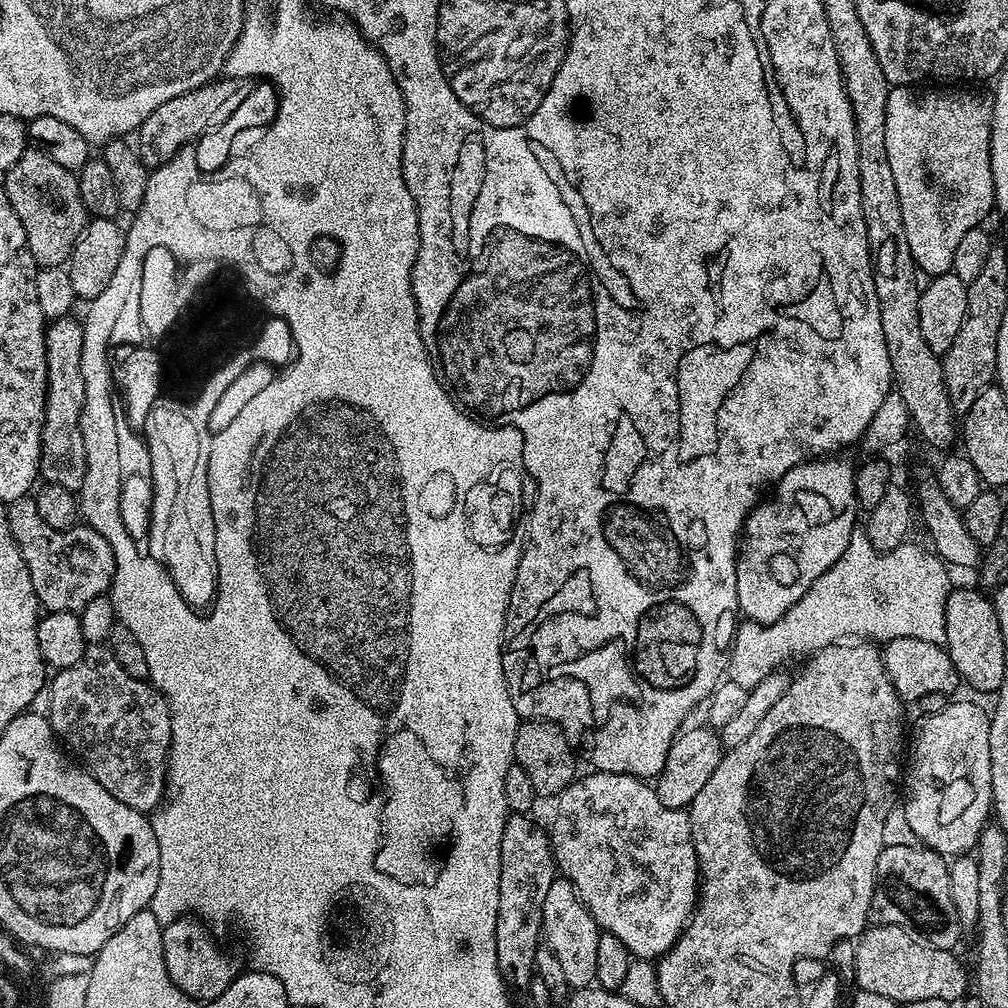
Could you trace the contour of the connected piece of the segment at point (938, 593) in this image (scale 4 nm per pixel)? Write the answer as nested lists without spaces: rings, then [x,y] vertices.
[[[857,530],[852,533],[850,546],[778,618],[778,622],[773,624],[754,624],[744,622],[736,629],[736,637],[732,639],[732,647],[728,653],[728,666],[726,669],[727,679],[738,682],[738,686],[751,689],[764,678],[772,673],[779,673],[787,660],[792,660],[795,656],[807,658],[813,652],[822,650],[831,644],[839,644],[849,638],[859,638],[864,642],[887,642],[894,638],[922,638],[922,642],[934,642],[943,646],[946,642],[946,598],[954,581],[948,577],[950,573],[949,565],[945,564],[935,551],[927,547],[919,548],[913,542],[905,542],[898,545],[892,552],[878,552],[876,547],[870,542],[867,531]]]

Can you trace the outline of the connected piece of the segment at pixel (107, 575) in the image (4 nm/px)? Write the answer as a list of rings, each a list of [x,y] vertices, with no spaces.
[[[31,495],[9,500],[6,507],[10,534],[22,554],[22,562],[26,562],[26,570],[30,570],[30,582],[34,582],[34,594],[41,609],[79,614],[86,602],[94,602],[94,598],[111,589],[116,559],[110,542],[98,530],[77,526],[63,532],[46,526]]]

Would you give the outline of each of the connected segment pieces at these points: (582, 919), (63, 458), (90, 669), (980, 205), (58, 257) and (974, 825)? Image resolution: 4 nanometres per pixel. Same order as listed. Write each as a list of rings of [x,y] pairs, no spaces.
[[[556,878],[547,891],[542,907],[543,939],[546,947],[554,950],[554,956],[562,965],[569,989],[587,988],[595,981],[598,966],[598,938],[601,927],[580,900],[576,888],[566,878]]]
[[[71,315],[47,325],[48,337],[48,406],[40,439],[40,476],[47,483],[79,489],[86,474],[86,448],[80,429],[86,382],[82,378],[82,342],[84,325]]]
[[[89,644],[84,649],[82,658],[78,662],[74,662],[74,666],[69,668],[61,668],[55,673],[56,676],[51,677],[50,691],[52,701],[47,710],[47,717],[52,722],[52,731],[69,749],[73,748],[77,752],[79,763],[88,769],[91,776],[98,782],[102,782],[102,786],[106,786],[106,790],[110,790],[110,794],[114,794],[114,798],[118,798],[118,802],[126,802],[126,806],[130,806],[134,810],[145,814],[155,813],[160,807],[166,796],[166,785],[168,783],[168,751],[172,745],[172,715],[168,709],[168,700],[160,691],[153,688],[148,680],[139,680],[138,678],[130,678],[130,674],[126,674],[126,670],[122,670],[122,666],[118,666],[118,658],[114,658],[114,654],[104,644]]]
[[[896,86],[886,98],[886,158],[890,158],[890,170],[894,170],[894,182],[898,186],[898,202],[902,202],[902,226],[906,226],[906,242],[917,269],[925,277],[941,276],[952,271],[954,250],[970,230],[981,227],[988,215],[993,215],[996,203],[994,178],[990,166],[990,138],[992,137],[992,102],[980,92],[926,92],[922,86]]]
[[[29,147],[28,151],[22,154],[22,158],[18,158],[18,162],[14,162],[14,166],[10,166],[10,170],[3,173],[2,186],[6,190],[6,198],[10,198],[10,206],[14,206],[14,214],[18,214],[18,222],[22,222],[22,230],[26,230],[26,246],[30,250],[32,257],[36,259],[37,265],[40,268],[59,268],[67,265],[68,258],[71,256],[74,246],[79,242],[80,236],[89,222],[90,214],[82,202],[82,194],[78,190],[76,178],[77,173],[66,170],[66,166],[58,166],[58,162],[54,162],[54,158],[46,158],[34,147]]]
[[[953,699],[946,710],[924,716],[920,729],[911,733],[910,747],[906,752],[906,784],[908,793],[903,793],[902,809],[910,822],[910,830],[917,835],[919,843],[933,848],[945,858],[955,858],[971,853],[980,843],[986,825],[990,820],[992,806],[992,771],[990,770],[990,726],[989,713],[983,712],[968,700]]]

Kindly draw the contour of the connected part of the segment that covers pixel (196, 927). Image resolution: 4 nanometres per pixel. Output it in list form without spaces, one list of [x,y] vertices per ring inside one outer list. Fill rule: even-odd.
[[[181,918],[163,925],[162,934],[162,958],[166,958],[166,974],[170,974],[170,982],[182,990],[191,1000],[217,1000],[222,993],[232,985],[234,971],[232,972],[232,960],[216,945],[213,933],[201,921],[195,918]]]

